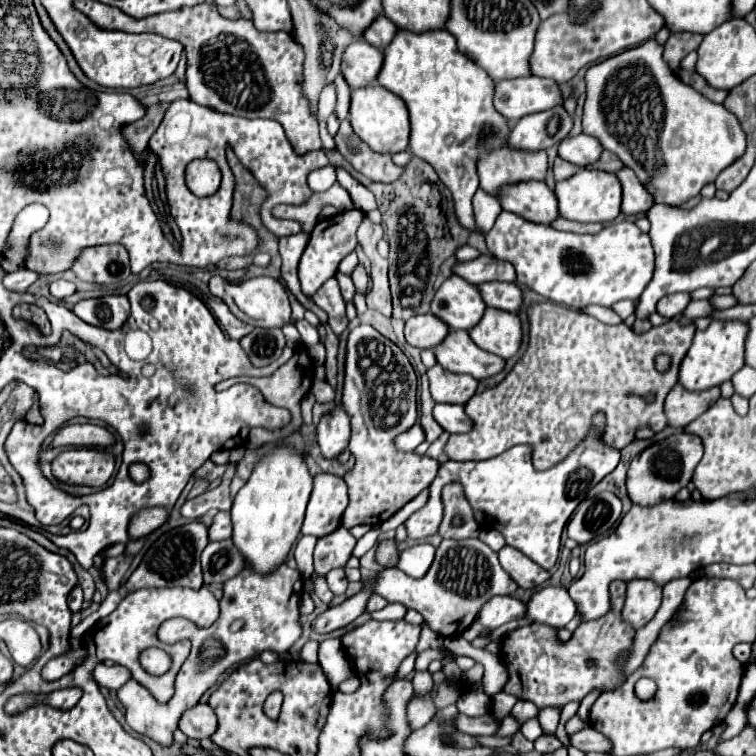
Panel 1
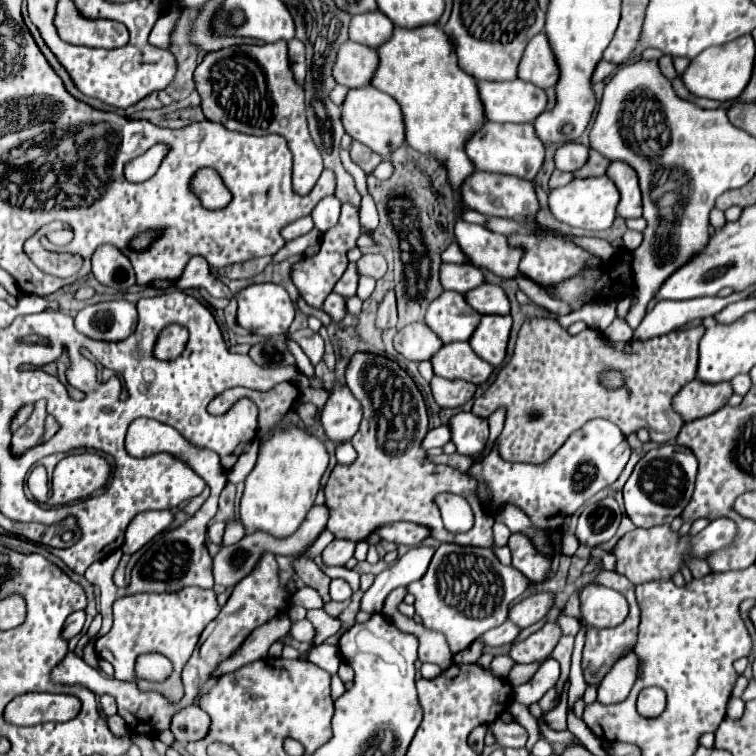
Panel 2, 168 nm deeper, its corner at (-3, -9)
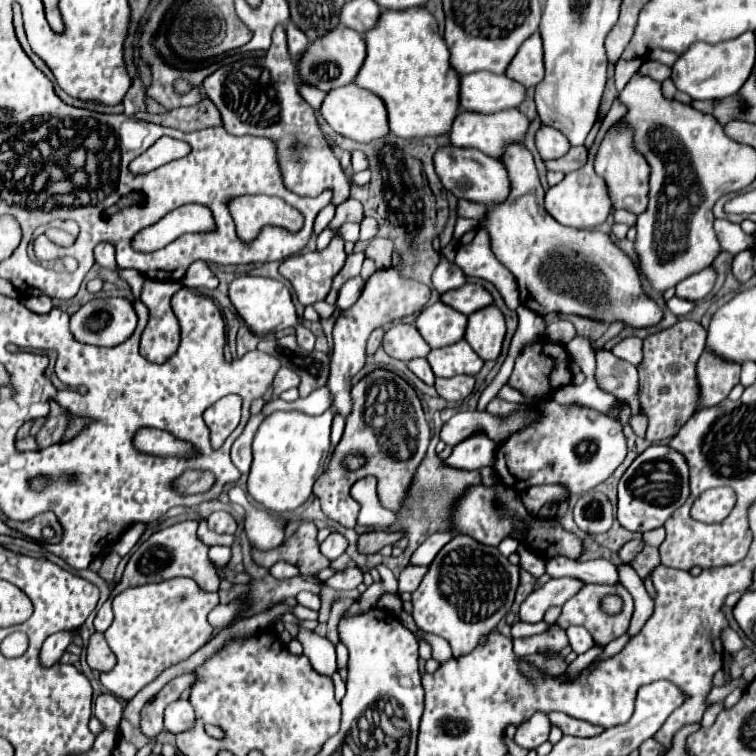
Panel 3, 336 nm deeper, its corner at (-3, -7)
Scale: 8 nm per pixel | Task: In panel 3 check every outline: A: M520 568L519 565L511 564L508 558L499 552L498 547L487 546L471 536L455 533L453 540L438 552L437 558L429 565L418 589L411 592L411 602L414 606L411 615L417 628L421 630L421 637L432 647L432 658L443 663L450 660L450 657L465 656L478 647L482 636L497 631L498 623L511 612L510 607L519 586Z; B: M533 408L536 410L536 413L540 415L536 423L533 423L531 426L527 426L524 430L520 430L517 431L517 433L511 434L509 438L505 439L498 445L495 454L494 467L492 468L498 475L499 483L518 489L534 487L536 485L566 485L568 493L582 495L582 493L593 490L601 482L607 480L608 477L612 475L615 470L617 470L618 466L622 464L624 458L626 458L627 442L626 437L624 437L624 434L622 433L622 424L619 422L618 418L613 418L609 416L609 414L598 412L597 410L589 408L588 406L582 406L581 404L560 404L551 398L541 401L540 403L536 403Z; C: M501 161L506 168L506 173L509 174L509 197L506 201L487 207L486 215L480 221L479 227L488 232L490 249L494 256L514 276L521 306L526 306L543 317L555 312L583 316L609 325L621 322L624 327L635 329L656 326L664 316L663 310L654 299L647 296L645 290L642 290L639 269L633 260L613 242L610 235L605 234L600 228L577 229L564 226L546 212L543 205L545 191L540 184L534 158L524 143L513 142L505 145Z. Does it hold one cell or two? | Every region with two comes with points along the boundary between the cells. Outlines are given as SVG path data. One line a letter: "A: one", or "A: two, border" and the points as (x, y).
A: two, border (421, 631), (439, 635), (449, 645), (453, 656)
B: one
C: one

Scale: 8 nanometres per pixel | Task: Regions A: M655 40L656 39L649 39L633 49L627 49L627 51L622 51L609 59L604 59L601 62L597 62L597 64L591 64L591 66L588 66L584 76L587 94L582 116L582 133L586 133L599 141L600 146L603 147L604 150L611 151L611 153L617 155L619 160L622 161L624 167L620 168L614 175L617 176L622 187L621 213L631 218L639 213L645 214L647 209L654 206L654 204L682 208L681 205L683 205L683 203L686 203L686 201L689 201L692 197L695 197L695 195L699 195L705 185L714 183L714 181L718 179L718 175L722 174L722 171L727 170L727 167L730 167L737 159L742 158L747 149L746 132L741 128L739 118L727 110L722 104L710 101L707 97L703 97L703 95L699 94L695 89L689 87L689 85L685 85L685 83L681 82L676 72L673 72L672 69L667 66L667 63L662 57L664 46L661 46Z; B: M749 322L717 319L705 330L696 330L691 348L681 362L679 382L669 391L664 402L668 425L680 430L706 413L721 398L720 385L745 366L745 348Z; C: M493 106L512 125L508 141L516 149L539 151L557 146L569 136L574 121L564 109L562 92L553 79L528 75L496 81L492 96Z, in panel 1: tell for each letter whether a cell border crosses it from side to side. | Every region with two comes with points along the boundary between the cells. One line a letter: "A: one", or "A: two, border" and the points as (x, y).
A: two, border (624, 166), (634, 172), (654, 203)
B: two, border (677, 382), (680, 382), (688, 390), (704, 390), (711, 386), (719, 386)
C: two, border (561, 104), (559, 103), (547, 110), (522, 116), (512, 126)

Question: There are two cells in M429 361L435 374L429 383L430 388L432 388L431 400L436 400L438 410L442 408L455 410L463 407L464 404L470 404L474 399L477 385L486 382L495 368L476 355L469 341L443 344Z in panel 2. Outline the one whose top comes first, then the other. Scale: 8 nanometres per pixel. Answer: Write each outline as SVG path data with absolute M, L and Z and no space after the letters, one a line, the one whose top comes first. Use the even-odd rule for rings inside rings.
M469 341L443 344L429 361L435 375L449 380L466 380L477 385L486 382L495 368L476 355Z
M433 376L429 383L432 388L431 400L436 400L438 410L455 410L470 404L474 399L477 384L466 380L449 380L442 376Z

